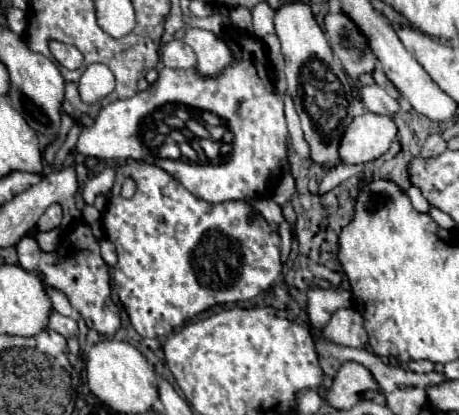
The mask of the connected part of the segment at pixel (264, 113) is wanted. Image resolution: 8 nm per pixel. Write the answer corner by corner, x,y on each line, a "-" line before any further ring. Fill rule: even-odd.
236,32
225,41
233,53
233,63
227,65
221,75
217,77
201,77
197,71
193,69
167,69
163,67
159,71
159,79
145,91
133,95
131,99
119,99
119,101
111,101
105,107
101,107
101,111
97,113
93,125
83,127
75,145
75,153
85,155
85,157
97,157
99,160
127,160
135,159
135,161
143,161
157,165
161,169
165,169
171,177
175,177
187,191
191,191
195,197
207,201
207,203
225,203
225,201
251,201
257,197
265,195
267,183
271,177
279,177
285,169
287,169
287,153
289,152
289,142
291,149
301,161
310,160
309,145
304,140
301,129
301,122
295,109
293,99
288,93
283,97
277,95
273,81
269,79
268,58
267,53
261,40
251,37
242,32
-
175,103
187,105
187,107
195,107
195,109
203,109
203,111
211,111
215,115
219,115
219,119
223,119
223,123
227,125
227,131
233,135
231,141
231,151
229,155
225,155
219,163
187,163
182,159
159,159
157,155
153,155
149,151
149,147
143,141
143,135
147,131
159,131
157,123
167,123
167,107
173,107

